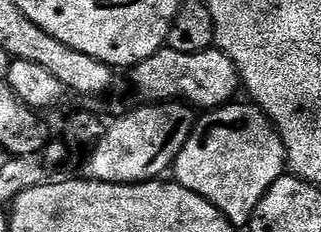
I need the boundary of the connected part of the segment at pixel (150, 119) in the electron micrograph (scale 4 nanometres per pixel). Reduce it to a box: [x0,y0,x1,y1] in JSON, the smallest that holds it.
[86,102,196,186]

